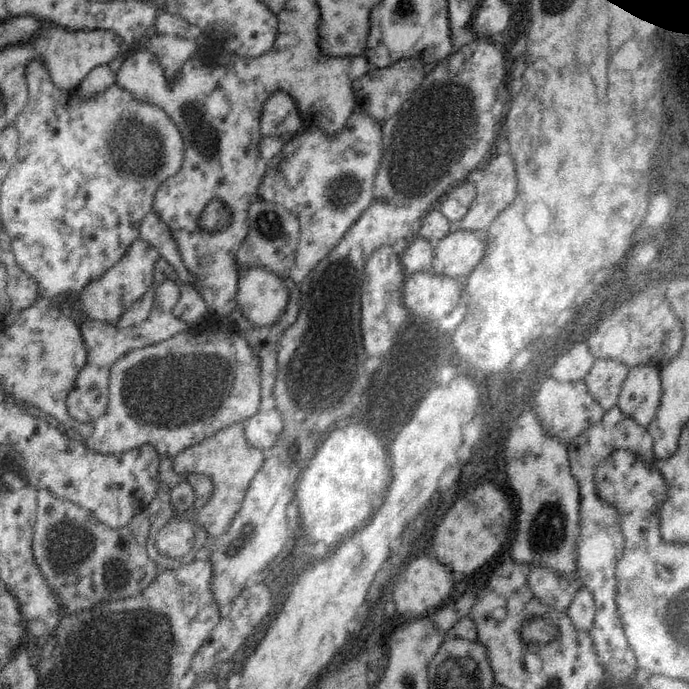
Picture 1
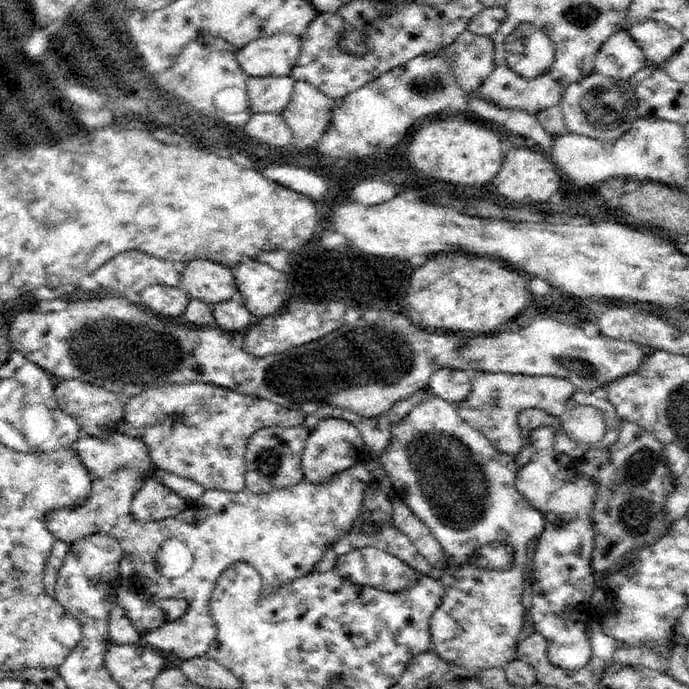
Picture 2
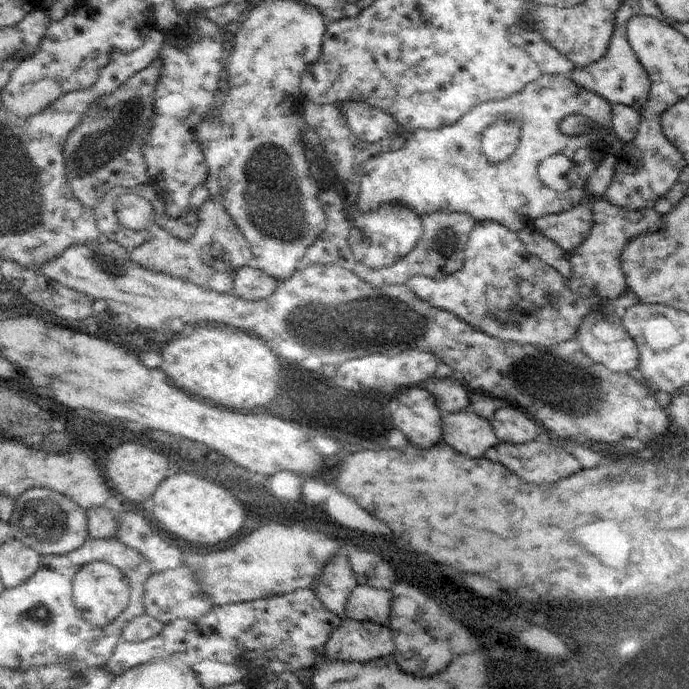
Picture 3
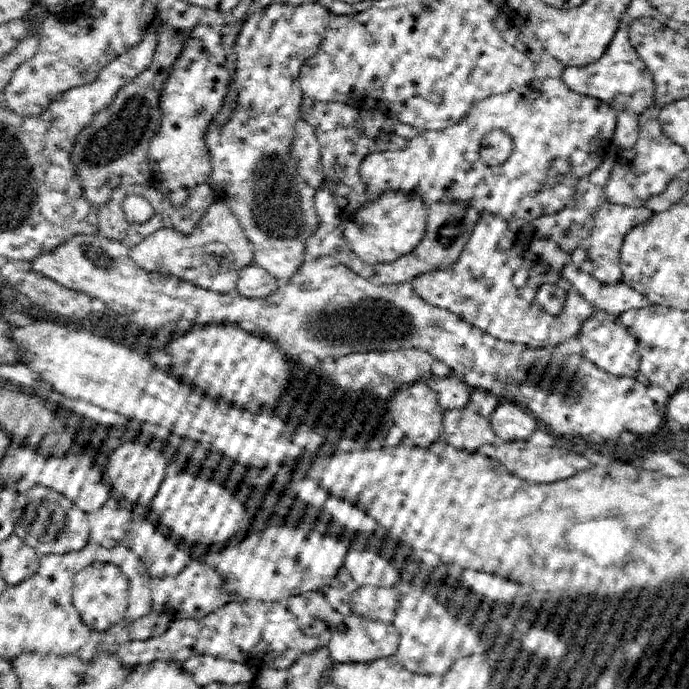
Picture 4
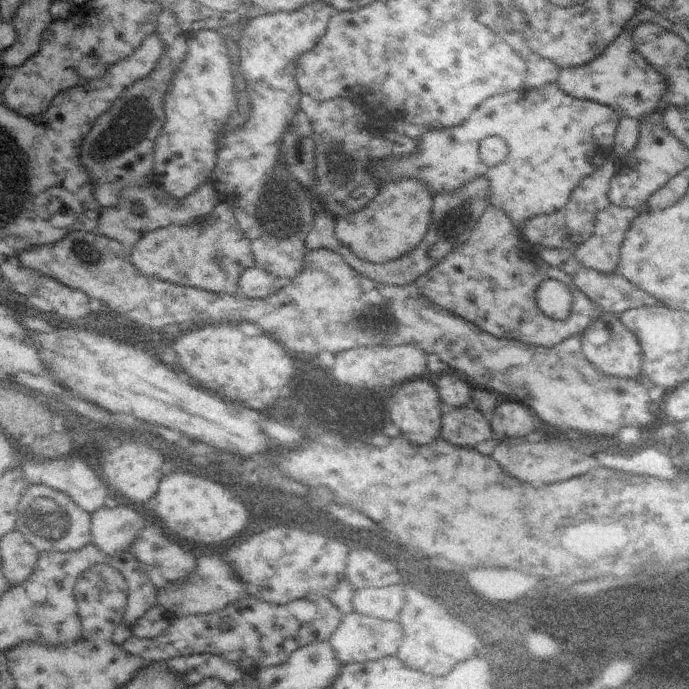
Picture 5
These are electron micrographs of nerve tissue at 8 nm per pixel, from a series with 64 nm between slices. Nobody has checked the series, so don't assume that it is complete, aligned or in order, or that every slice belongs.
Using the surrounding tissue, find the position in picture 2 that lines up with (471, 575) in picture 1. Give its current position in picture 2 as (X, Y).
(504, 135)

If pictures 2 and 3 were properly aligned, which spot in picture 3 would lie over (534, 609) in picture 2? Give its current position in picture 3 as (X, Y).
(216, 46)

